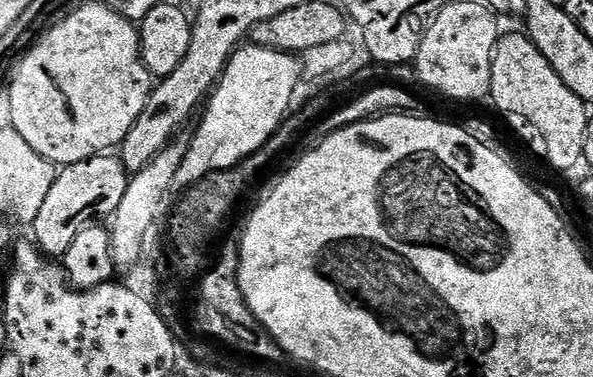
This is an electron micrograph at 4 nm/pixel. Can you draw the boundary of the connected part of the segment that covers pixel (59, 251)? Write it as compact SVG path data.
M98 155L64 166L58 172L55 183L51 183L51 191L47 191L47 199L39 215L35 215L31 223L31 237L37 248L50 258L64 258L79 231L102 219L112 218L119 203L123 203L123 195L127 195L130 176L130 170L126 169L117 155Z

